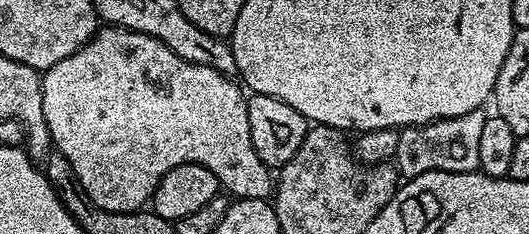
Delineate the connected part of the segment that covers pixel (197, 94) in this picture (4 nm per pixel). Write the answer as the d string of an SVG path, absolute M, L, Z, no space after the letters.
M106 25L104 28L98 29L92 40L83 48L79 48L79 52L67 56L67 60L59 60L59 64L55 64L41 74L43 116L47 120L47 128L51 132L53 150L67 156L67 164L71 164L71 168L75 172L81 193L87 195L101 210L129 214L132 210L142 209L152 199L159 180L163 180L163 176L167 176L167 172L171 172L171 168L192 162L212 172L217 177L218 183L224 189L226 186L230 190L228 193L234 199L268 199L275 190L275 174L270 167L263 164L263 160L259 160L259 156L251 144L251 124L247 124L247 94L236 81L234 81L235 83L233 81L234 79L230 75L221 74L215 68L207 68L203 64L191 64L187 60L183 60L183 56L175 56L175 52L171 52L171 48L167 48L167 44L163 44L157 38L140 34L134 30L125 30L122 26Z

